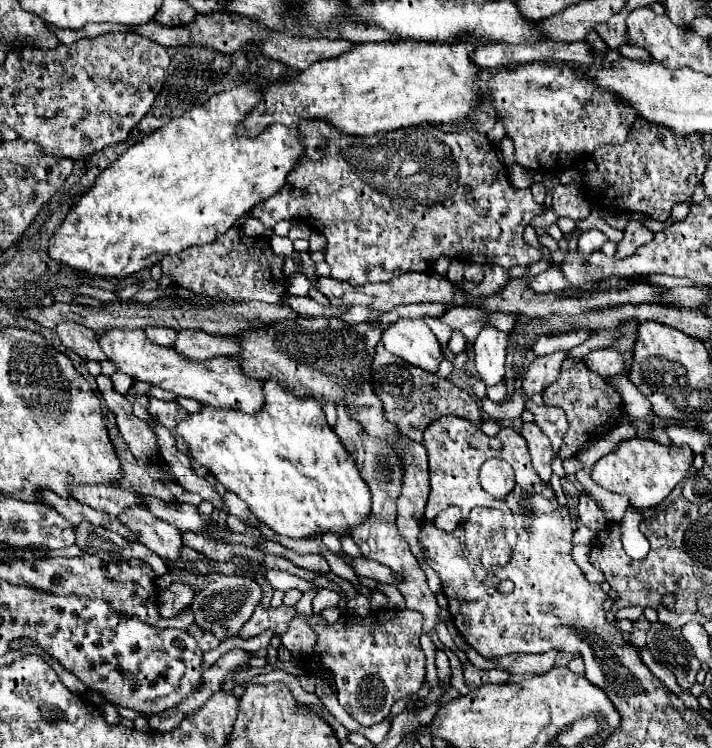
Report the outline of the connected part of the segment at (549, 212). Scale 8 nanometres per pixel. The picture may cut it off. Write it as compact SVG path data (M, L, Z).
M544 209L540 215L536 215L536 219L532 219L532 227L534 229L546 229L546 227L550 227L552 223L556 223L560 219L560 215L556 215L556 211L554 209Z

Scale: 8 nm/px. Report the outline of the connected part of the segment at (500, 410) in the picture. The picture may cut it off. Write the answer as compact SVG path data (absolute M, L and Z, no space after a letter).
M514 393L512 395L512 399L508 399L508 401L504 401L504 403L492 403L488 397L484 397L482 399L482 411L486 413L486 415L490 415L492 419L506 419L506 417L510 417L510 419L514 419L514 417L520 417L522 415L522 411L524 411L524 401L522 401L522 395L520 393Z

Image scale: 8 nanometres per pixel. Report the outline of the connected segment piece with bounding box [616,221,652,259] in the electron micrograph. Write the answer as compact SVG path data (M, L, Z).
M630 221L626 227L626 233L624 233L624 239L618 243L616 257L618 259L630 257L642 243L648 243L648 239L652 239L652 231L648 231L646 227L642 227L636 221Z

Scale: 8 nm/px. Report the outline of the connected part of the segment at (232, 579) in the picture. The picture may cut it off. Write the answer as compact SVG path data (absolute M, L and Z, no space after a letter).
M208 575L208 577L210 577L210 585L194 595L190 609L194 613L194 623L200 629L224 641L226 637L238 635L240 627L252 617L252 611L262 599L262 589L252 577L238 577L238 575Z

